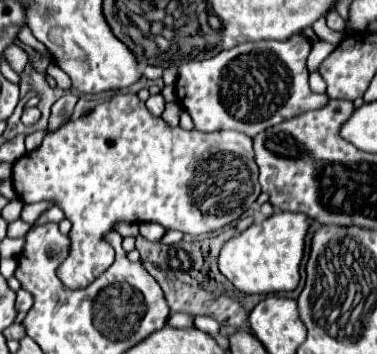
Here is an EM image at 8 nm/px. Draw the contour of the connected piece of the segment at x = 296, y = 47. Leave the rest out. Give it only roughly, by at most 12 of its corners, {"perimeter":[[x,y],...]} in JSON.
{"perimeter":[[311,40],[247,42],[179,66],[201,132],[255,136],[329,102]]}

